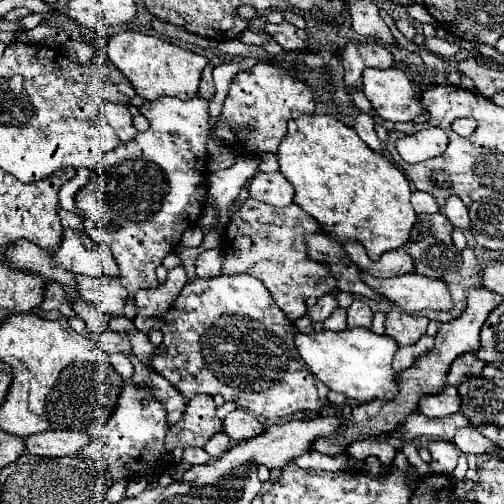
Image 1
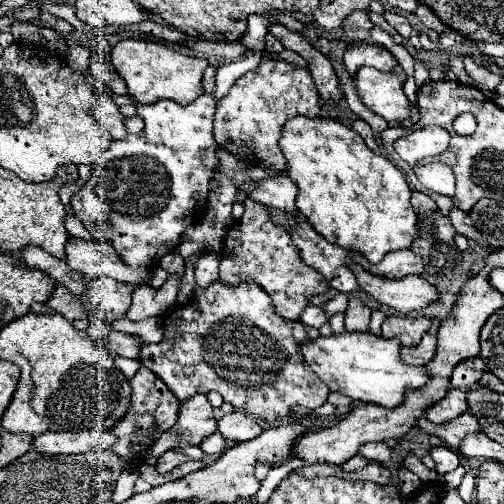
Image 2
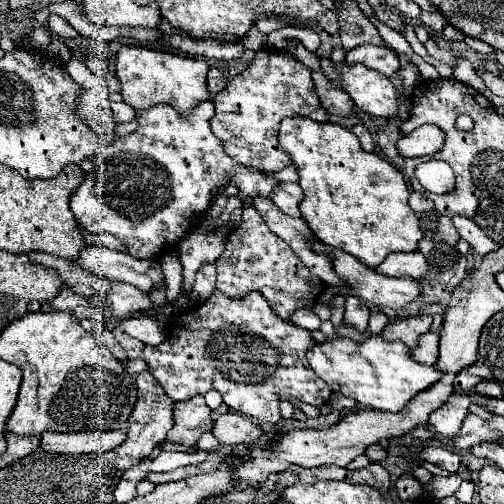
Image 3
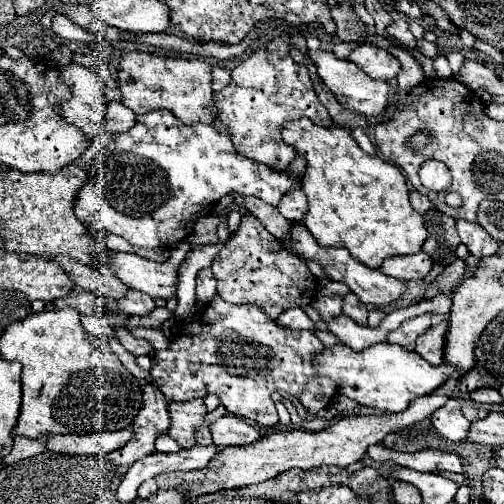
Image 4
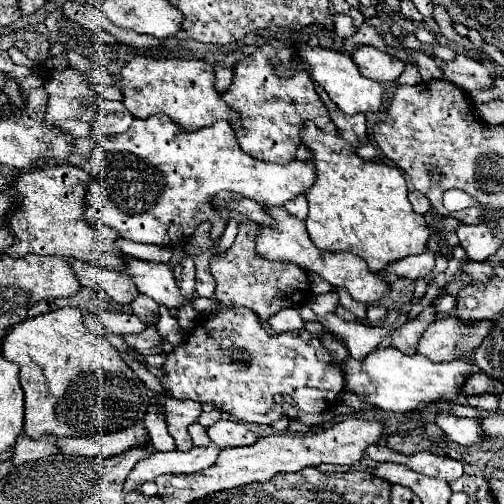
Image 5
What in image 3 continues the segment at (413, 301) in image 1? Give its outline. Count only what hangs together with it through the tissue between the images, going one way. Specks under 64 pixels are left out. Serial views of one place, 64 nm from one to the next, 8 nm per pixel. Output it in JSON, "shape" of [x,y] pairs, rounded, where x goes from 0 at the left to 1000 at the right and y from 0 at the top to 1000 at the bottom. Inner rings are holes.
{"shape":[[[615,480],[615,492],[631,504],[651,504],[659,512],[659,528],[663,528],[663,540],[667,548],[687,560],[706,587],[714,587],[718,595],[726,599],[738,599],[754,611],[778,611],[778,615],[794,615],[798,607],[806,607],[810,599],[817,599],[829,583],[833,583],[833,563],[817,552],[770,552],[738,532],[730,532],[726,524],[718,524],[714,516],[706,516],[702,508],[694,508],[690,500],[679,500],[675,492],[663,492],[663,488],[643,488],[639,480]]]}

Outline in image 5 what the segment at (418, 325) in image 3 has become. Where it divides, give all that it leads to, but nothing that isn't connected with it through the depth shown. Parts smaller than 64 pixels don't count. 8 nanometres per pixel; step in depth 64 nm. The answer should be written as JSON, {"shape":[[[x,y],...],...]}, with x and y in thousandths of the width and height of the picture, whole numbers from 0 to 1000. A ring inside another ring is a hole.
{"shape":[[[845,607],[833,627],[817,639],[798,643],[790,655],[778,659],[778,687],[790,690],[798,702],[825,702],[825,687],[841,655],[865,635],[865,611]]]}

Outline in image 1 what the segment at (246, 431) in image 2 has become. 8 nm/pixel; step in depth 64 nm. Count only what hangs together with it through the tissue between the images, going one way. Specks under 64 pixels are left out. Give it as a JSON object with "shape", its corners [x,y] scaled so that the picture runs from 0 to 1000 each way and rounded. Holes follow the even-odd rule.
{"shape":[[[468,810],[464,817],[456,817],[456,821],[444,829],[440,853],[444,853],[444,861],[456,865],[456,873],[472,877],[472,873],[496,873],[496,869],[512,865],[512,861],[524,853],[524,845],[520,845],[520,837],[516,837],[508,825],[500,825],[496,817]]]}

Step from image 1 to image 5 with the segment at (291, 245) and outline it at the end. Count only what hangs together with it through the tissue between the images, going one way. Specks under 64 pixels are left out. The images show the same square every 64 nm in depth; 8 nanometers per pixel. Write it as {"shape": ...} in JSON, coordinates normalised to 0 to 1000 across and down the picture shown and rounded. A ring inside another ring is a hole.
{"shape":[[[488,437],[476,444],[460,492],[452,492],[440,508],[417,516],[417,540],[429,556],[429,595],[452,611],[496,611],[520,635],[532,635],[532,627],[548,623],[560,611],[587,611],[607,603],[619,587],[607,540],[583,532],[587,524],[548,524],[508,508],[504,472],[508,440]]]}

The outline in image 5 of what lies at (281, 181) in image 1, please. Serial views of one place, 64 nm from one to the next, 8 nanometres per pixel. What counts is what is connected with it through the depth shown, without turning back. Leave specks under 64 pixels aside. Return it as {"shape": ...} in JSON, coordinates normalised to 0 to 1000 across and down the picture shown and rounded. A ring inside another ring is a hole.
{"shape":[[[591,389],[587,397],[575,397],[571,405],[563,405],[563,413],[567,413],[579,429],[587,429],[587,433],[595,433],[595,437],[607,437],[607,429],[611,429],[607,389]]]}

